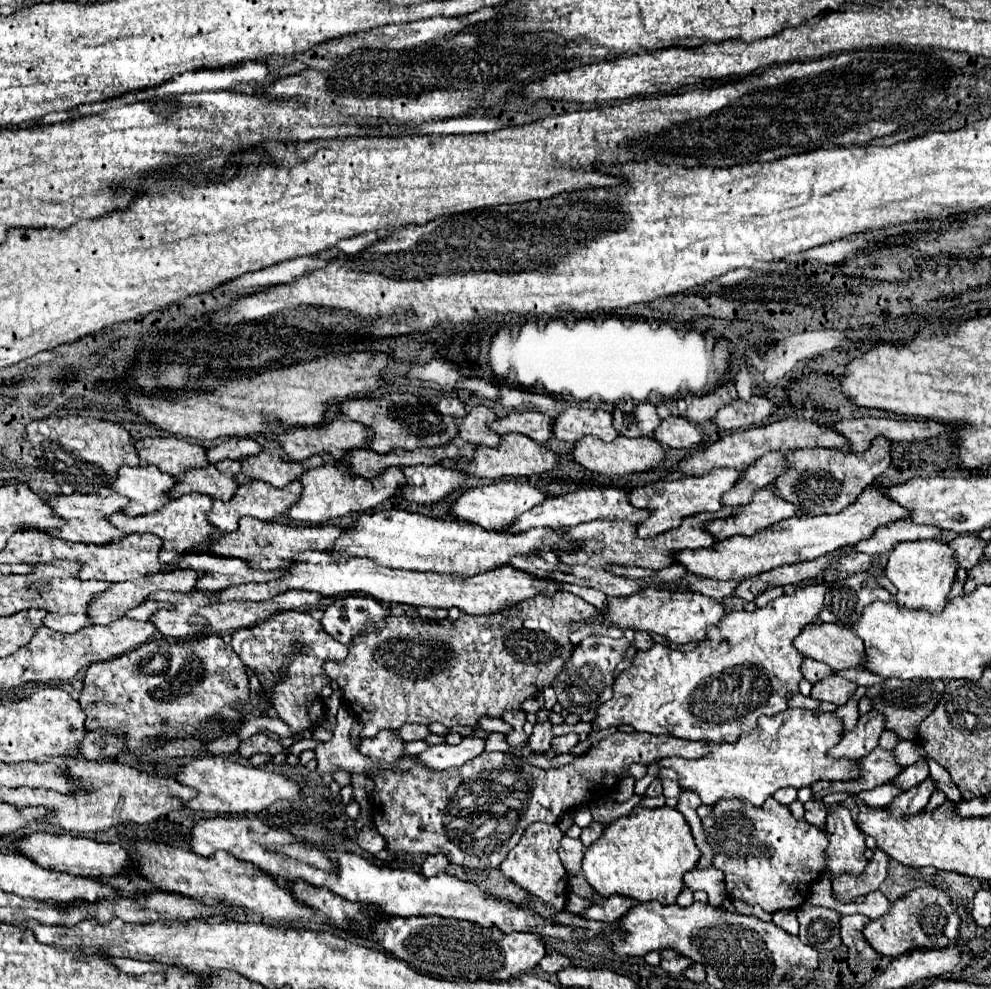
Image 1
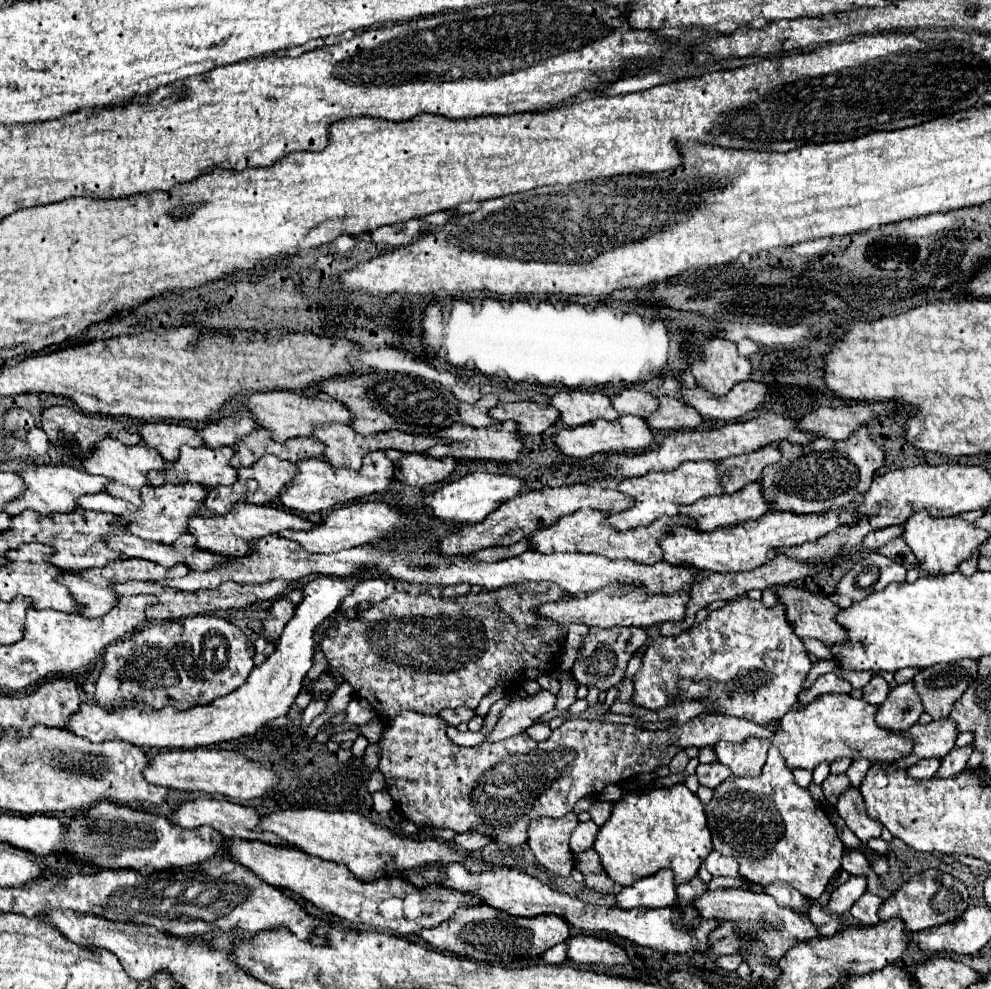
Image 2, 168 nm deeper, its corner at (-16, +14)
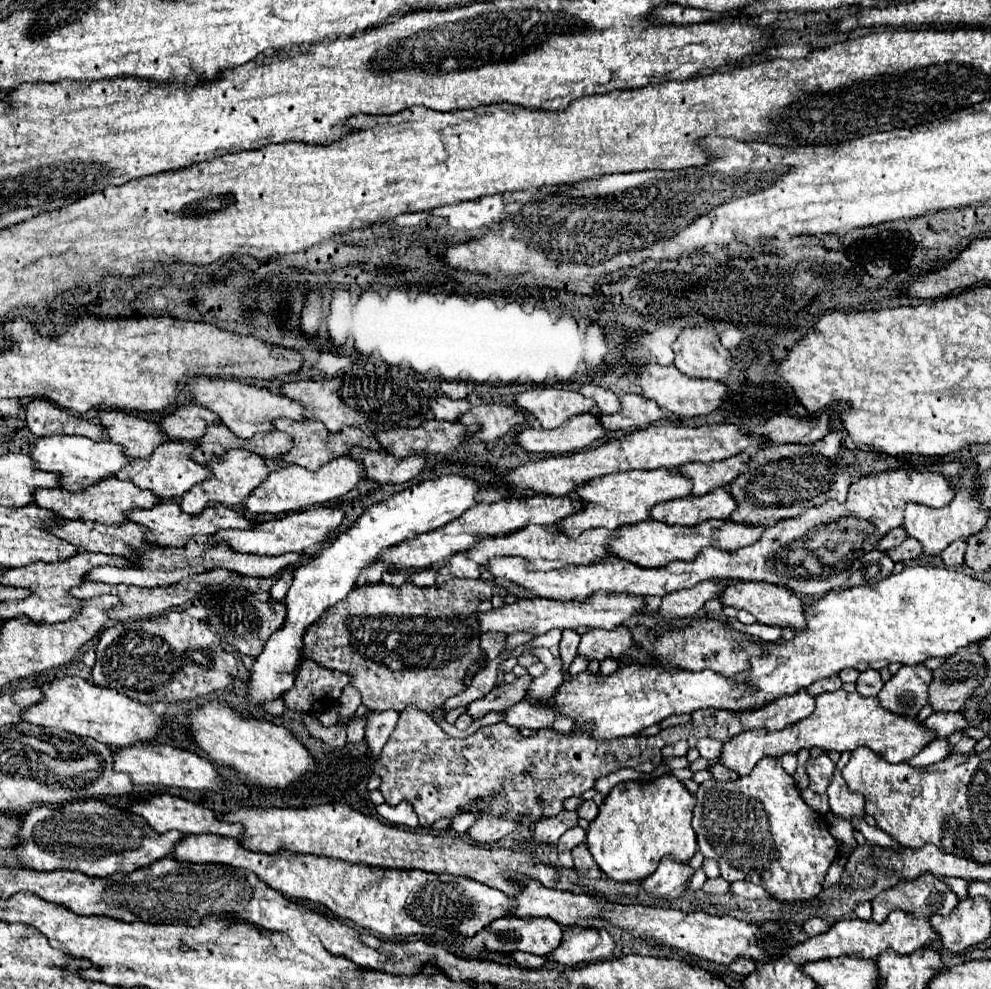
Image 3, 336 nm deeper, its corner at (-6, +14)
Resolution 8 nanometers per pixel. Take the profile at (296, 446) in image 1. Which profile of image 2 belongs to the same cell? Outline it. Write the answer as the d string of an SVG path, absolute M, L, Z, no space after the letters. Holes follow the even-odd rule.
M266 391L266 393L252 393L244 401L246 411L256 421L258 427L272 433L274 441L284 443L292 437L310 437L316 423L344 423L350 425L354 419L352 413L334 399L318 399L318 397L306 397L292 391Z

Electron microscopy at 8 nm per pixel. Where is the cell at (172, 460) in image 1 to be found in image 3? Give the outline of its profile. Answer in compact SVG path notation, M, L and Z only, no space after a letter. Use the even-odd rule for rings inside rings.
M100 411L100 423L108 431L110 441L124 445L128 457L148 459L152 451L168 441L158 423L128 415L124 411Z

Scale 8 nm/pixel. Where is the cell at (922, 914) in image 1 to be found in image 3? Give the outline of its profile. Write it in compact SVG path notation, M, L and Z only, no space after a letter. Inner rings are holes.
M924 873L912 881L900 881L896 887L890 887L886 891L882 891L878 897L872 899L872 921L876 923L884 923L886 917L894 911L894 909L900 909L900 911L906 911L906 913L912 913L916 917L924 917L928 919L930 915L934 913L950 913L956 905L958 905L958 897L956 893L944 883L940 881L938 877L930 875L930 873Z

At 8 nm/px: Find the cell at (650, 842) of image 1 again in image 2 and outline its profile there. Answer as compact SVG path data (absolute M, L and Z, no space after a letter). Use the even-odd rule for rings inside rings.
M678 783L642 793L626 793L614 803L610 819L600 827L594 849L614 883L628 887L638 879L670 867L676 873L676 885L680 885L688 883L698 873L712 851L712 839L702 801L684 783Z

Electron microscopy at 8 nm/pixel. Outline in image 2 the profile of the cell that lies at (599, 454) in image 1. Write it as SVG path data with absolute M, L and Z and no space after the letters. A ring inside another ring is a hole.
M620 415L616 421L596 419L574 429L562 429L552 439L564 455L576 457L576 459L586 459L594 453L624 453L628 449L640 451L654 445L654 433L648 429L642 417L634 417L634 415Z

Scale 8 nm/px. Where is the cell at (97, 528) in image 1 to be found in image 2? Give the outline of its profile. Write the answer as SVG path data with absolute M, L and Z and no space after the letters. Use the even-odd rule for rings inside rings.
M30 465L30 467L18 471L18 475L22 477L26 491L20 497L16 497L12 503L4 505L4 513L8 513L8 515L18 515L24 509L32 509L32 511L42 513L42 515L68 513L68 511L76 509L76 499L80 495L100 493L110 483L106 477L88 475L88 473L78 471L74 467L68 467L68 465Z

